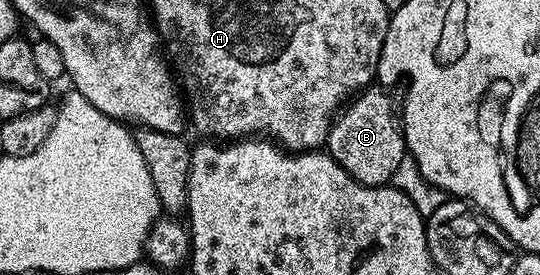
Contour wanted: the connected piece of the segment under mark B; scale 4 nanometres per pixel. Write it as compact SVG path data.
M370 87L358 92L334 116L329 127L327 152L335 158L343 171L350 173L364 185L389 185L392 177L407 161L405 134L393 101L381 87Z

